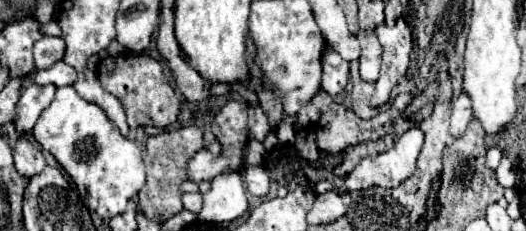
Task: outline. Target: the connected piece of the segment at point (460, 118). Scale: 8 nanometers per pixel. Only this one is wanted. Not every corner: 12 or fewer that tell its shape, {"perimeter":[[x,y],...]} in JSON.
{"perimeter":[[461,93],[453,103],[451,133],[459,137],[473,119],[471,99]]}

